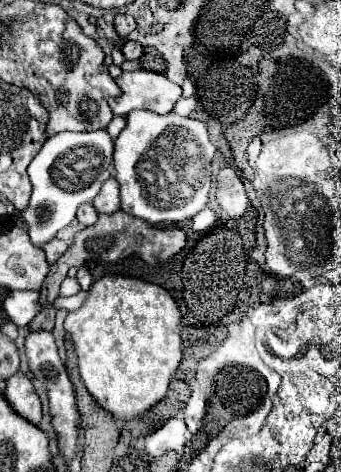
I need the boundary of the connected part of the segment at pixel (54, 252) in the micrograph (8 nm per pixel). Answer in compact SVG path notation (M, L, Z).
M53 238L53 240L49 240L49 242L43 246L43 250L45 250L45 254L47 254L47 262L49 262L49 264L55 264L55 260L67 250L67 244L65 244L63 240L59 240L59 238Z

